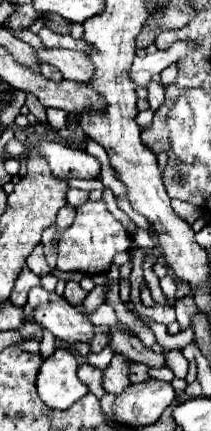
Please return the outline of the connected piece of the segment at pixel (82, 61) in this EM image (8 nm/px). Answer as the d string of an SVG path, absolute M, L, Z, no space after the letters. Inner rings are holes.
M40 48L36 50L36 60L40 64L50 64L62 72L66 80L86 82L94 74L94 66L82 52L62 50L62 48Z

